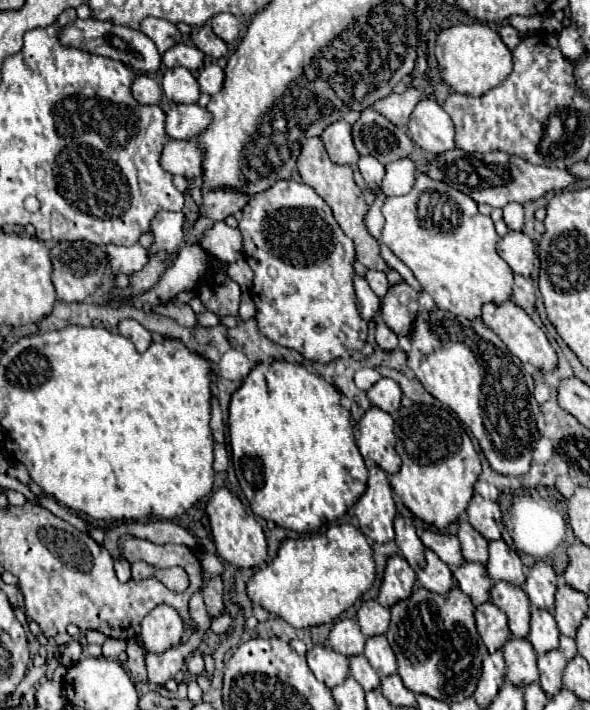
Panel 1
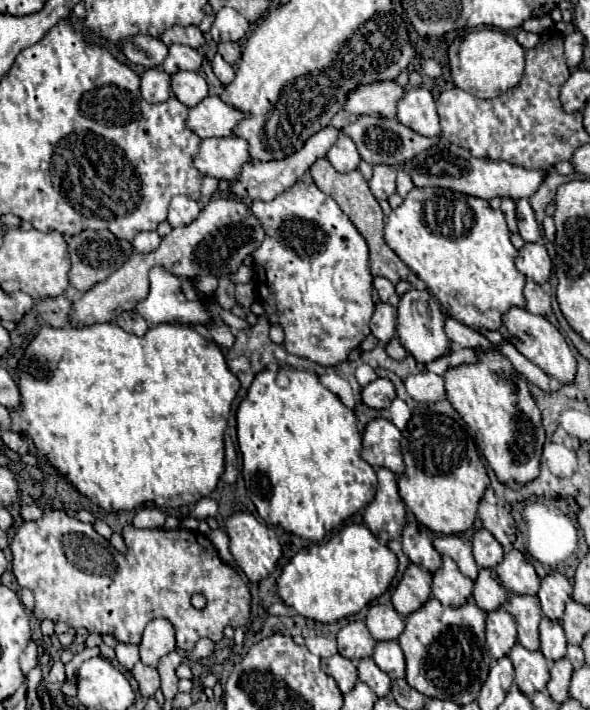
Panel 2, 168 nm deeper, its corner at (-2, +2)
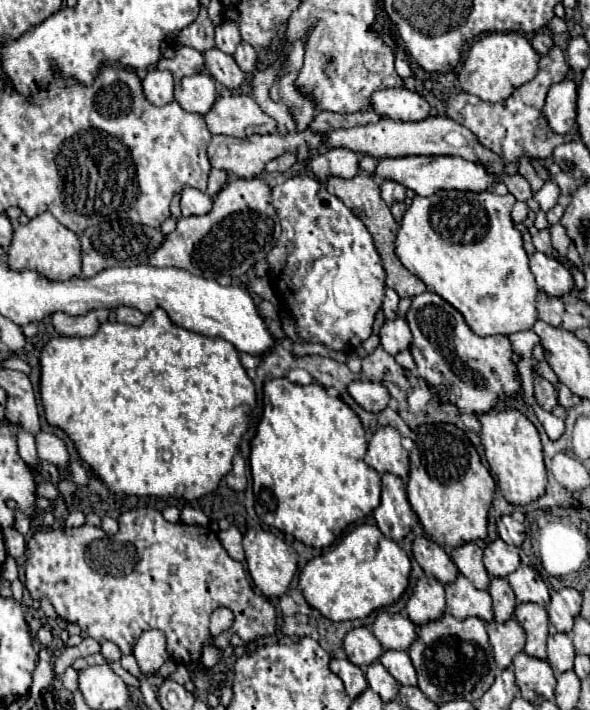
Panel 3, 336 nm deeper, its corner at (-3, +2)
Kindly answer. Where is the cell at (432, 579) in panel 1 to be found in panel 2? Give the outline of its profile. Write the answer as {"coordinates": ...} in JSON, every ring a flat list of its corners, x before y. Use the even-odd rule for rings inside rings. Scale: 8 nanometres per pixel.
{"coordinates":[[442,556,442,566,432,574,432,596,444,606,460,606,470,598,470,586,474,582,460,574,456,562]]}

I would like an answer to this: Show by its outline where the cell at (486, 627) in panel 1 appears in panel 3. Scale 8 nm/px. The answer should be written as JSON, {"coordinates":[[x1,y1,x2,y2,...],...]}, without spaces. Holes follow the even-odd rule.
{"coordinates":[[509,620,509,622,489,622,489,642,493,646,495,662,499,668,509,668,513,662,513,656,523,652,525,646,525,634,519,622]]}

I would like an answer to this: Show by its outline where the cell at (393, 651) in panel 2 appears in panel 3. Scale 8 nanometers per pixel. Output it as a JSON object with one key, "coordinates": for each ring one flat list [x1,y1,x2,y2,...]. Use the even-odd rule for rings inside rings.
{"coordinates":[[387,650,379,658,379,662,389,670,389,674,403,686,417,686,417,674,411,664,411,658,407,652]]}

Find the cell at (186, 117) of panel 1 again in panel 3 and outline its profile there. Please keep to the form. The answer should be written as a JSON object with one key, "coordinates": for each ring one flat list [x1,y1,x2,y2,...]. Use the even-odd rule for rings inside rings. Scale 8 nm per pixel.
{"coordinates":[[221,96,205,122,211,134,245,138,251,134,275,134,277,122,267,116,249,96]]}

